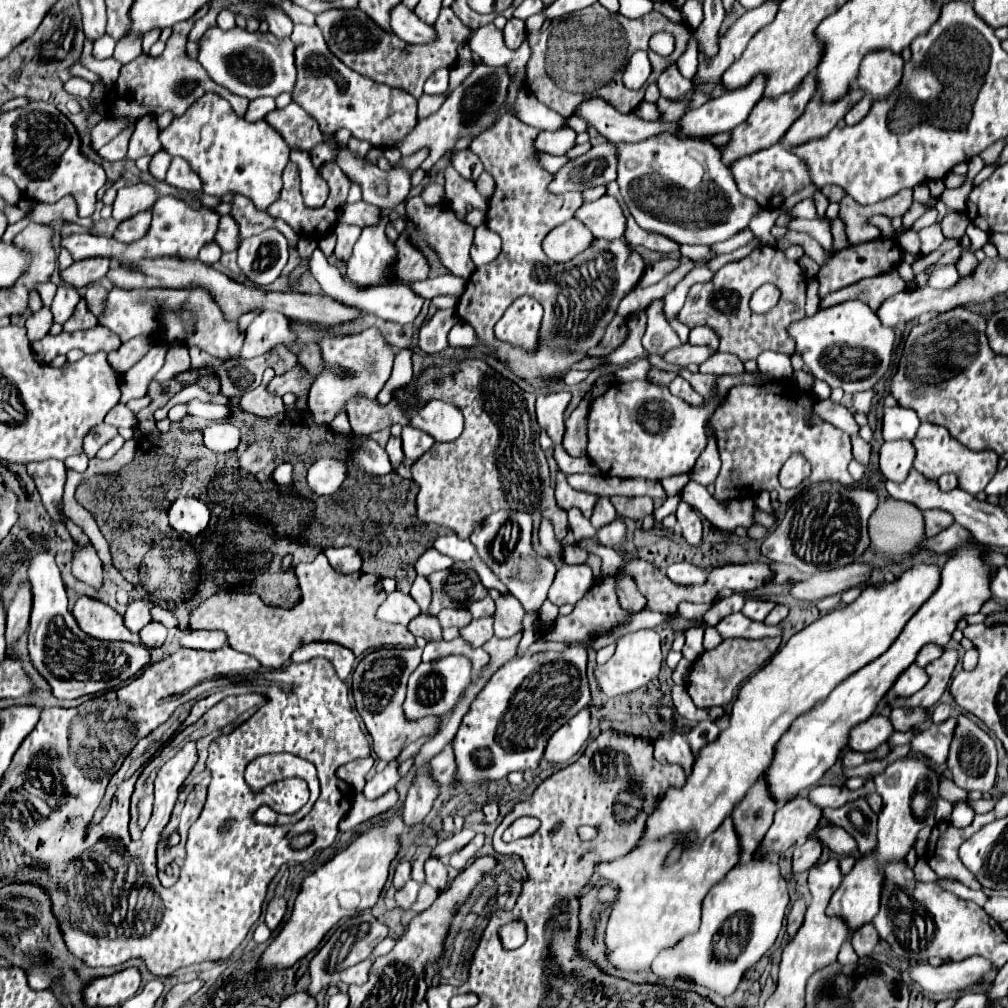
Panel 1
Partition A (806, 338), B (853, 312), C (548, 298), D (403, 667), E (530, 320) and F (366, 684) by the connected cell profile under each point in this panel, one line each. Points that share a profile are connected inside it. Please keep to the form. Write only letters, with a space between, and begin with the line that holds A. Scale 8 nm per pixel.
A B
C
D F
E

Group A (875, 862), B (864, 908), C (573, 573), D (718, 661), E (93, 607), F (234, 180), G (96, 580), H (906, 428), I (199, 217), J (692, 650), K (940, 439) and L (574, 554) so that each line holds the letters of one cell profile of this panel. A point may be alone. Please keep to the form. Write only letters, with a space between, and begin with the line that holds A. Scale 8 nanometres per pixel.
A B
C
D
E
F
G
H
I
J
K
L

